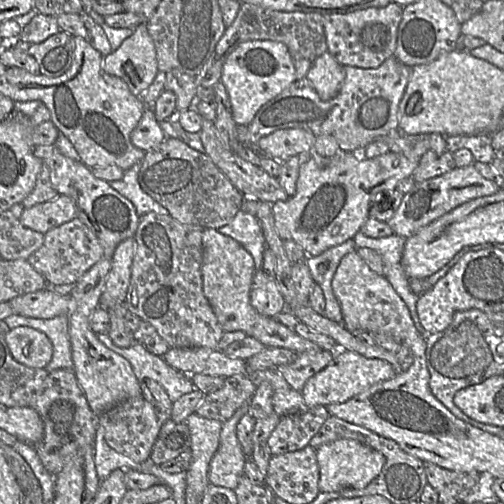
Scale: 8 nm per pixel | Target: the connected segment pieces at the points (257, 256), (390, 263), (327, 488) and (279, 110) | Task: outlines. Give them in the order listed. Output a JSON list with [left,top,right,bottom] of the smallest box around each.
[[218,208,266,270],[353,231,429,340],[316,439,385,492],[248,55,411,152]]

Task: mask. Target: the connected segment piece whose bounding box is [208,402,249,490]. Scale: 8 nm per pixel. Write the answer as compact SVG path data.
M249 402L239 407L233 416L223 423L220 444L208 469L210 484L234 490L244 475L247 457L243 453L236 430L241 418L248 413Z

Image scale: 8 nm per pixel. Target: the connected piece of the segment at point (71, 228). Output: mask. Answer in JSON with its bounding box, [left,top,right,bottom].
[28,218,103,285]

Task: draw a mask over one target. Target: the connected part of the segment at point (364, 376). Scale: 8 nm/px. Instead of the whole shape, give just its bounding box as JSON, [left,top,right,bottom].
[301,350,395,408]

